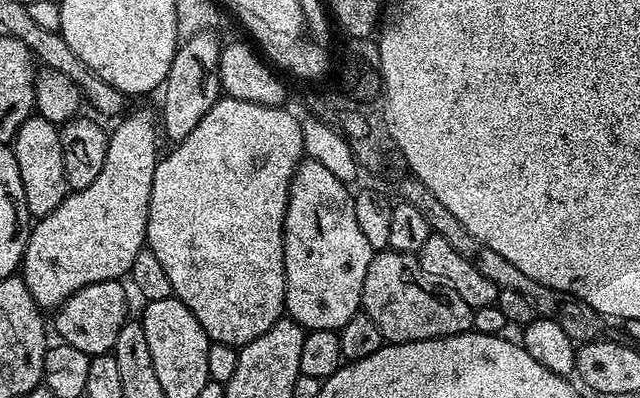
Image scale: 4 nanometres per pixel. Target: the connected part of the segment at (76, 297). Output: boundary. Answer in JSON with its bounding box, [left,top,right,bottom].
[52,281,128,355]

